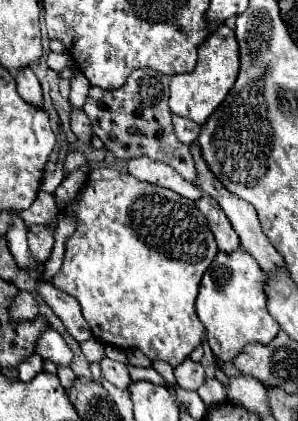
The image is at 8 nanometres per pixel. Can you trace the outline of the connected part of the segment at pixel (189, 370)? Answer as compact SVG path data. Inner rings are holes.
M186 359L184 363L180 363L174 369L174 377L176 377L176 383L182 389L192 389L192 391L196 391L204 383L204 379L206 379L204 367L200 363L190 361L190 359Z

